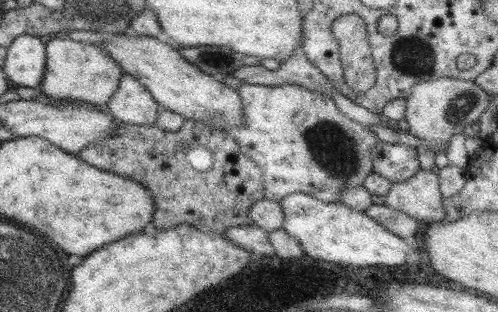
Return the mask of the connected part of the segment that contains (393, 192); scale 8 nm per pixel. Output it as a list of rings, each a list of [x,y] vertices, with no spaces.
[[[421,169],[407,180],[392,183],[390,189],[382,195],[384,197],[382,205],[400,210],[404,214],[428,224],[430,221],[445,220],[444,207],[441,205],[442,196],[440,195],[438,175],[432,173],[432,171]]]

